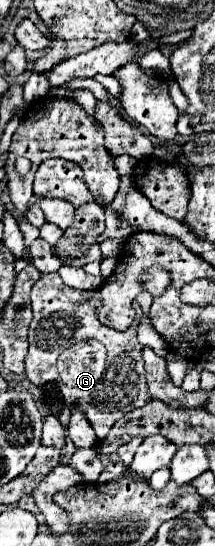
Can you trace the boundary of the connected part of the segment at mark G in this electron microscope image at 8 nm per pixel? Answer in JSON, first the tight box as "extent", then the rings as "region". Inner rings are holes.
{"extent":[26,273,150,441],"region":[[[46,273],[36,281],[36,285],[32,287],[32,293],[30,293],[34,319],[28,329],[30,351],[26,355],[26,377],[34,385],[54,383],[60,389],[64,405],[66,405],[58,413],[62,427],[68,427],[70,407],[74,405],[74,407],[80,407],[84,417],[96,429],[98,439],[104,441],[108,435],[108,429],[118,419],[122,419],[126,413],[146,405],[150,401],[150,395],[146,389],[146,373],[144,373],[144,363],[142,363],[142,355],[140,355],[142,345],[136,339],[138,319],[130,329],[126,329],[122,333],[114,331],[110,327],[104,327],[96,319],[96,307],[100,305],[100,299],[96,299],[96,295],[98,295],[96,291],[76,291],[72,287],[66,287],[58,273]]]}

